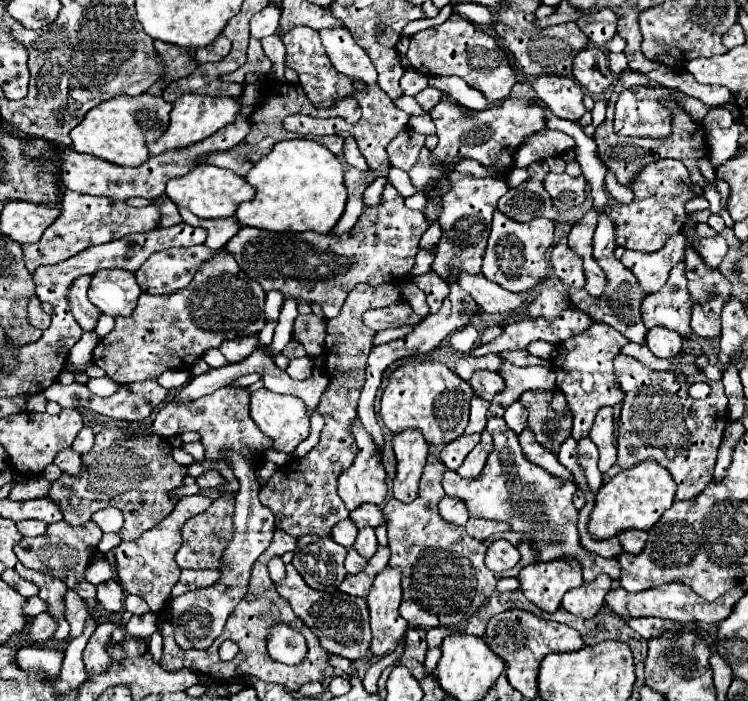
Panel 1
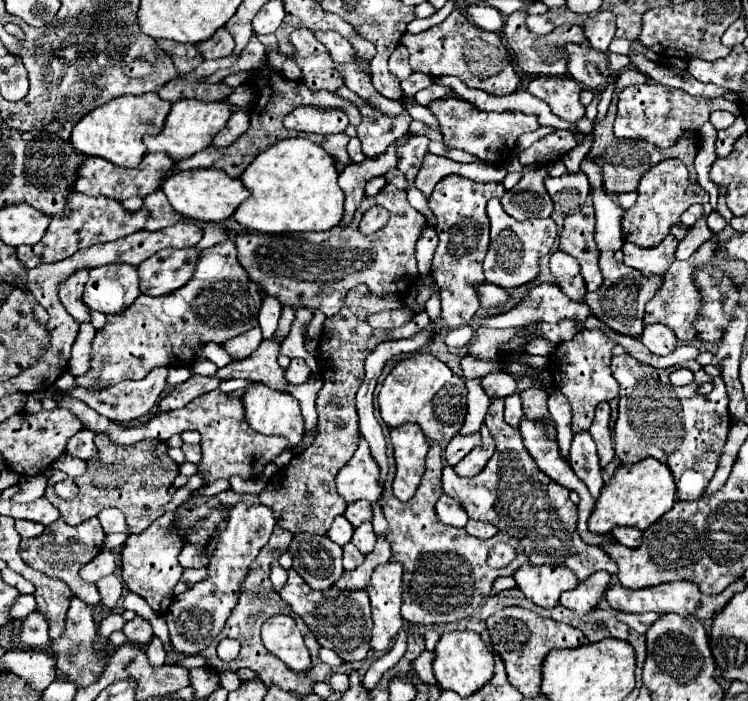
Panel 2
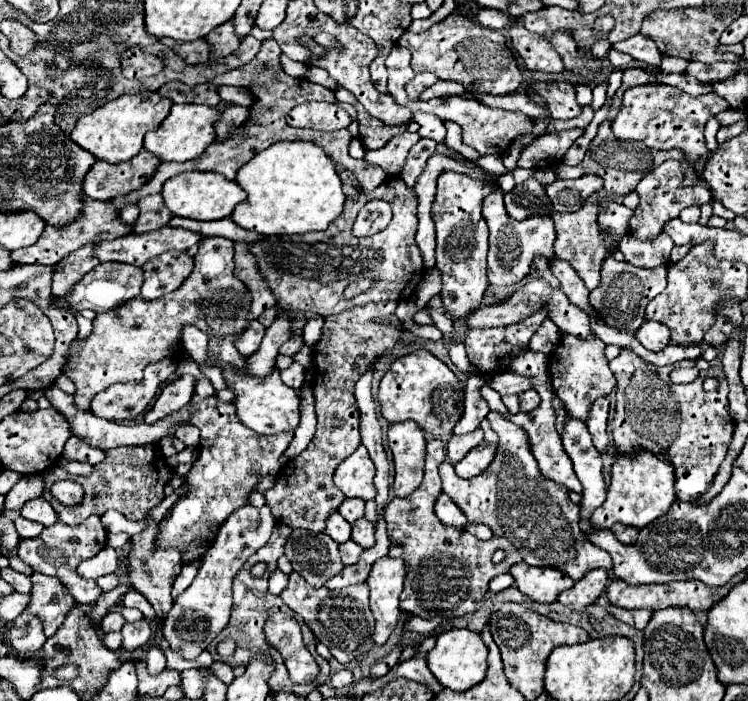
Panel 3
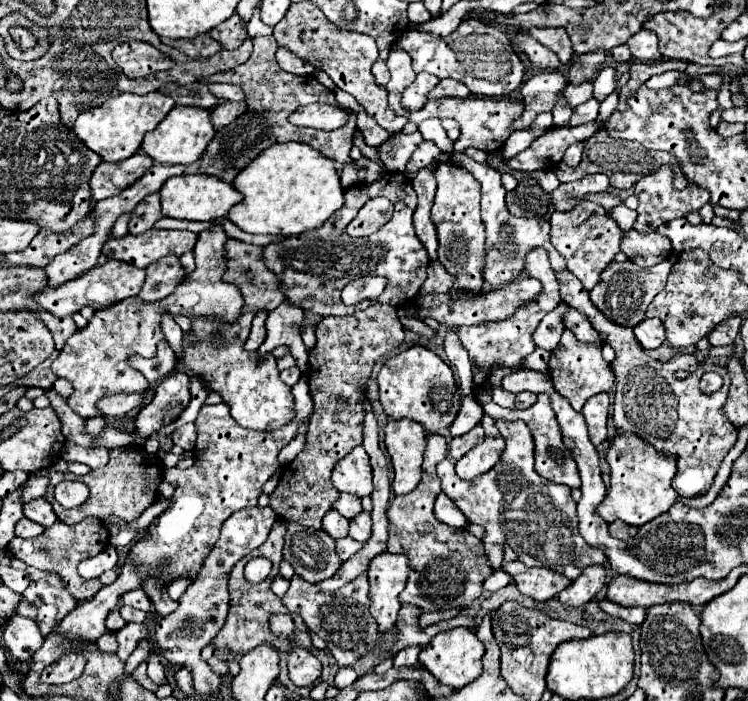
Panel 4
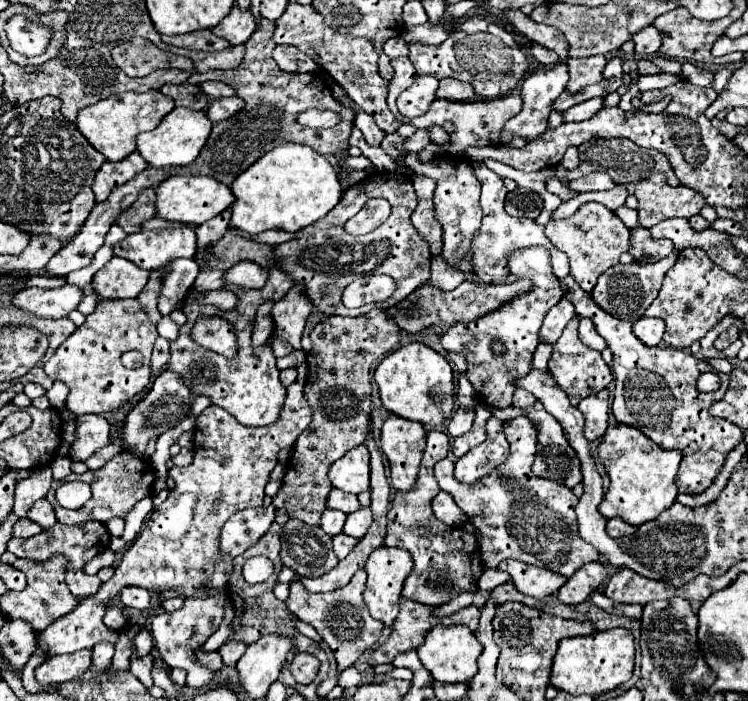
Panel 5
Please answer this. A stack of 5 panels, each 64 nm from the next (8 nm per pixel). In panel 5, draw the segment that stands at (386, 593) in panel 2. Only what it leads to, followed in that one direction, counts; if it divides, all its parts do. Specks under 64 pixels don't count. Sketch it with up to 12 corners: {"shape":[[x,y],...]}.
{"shape":[[378,548],[366,564],[364,600],[390,626],[412,570],[400,548]]}

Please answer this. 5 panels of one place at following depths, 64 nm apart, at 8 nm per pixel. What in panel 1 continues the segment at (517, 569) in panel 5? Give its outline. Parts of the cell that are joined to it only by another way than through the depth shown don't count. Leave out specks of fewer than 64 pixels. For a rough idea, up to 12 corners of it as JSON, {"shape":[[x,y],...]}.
{"shape":[[560,558],[520,570],[520,590],[544,612],[582,586],[582,566]]}

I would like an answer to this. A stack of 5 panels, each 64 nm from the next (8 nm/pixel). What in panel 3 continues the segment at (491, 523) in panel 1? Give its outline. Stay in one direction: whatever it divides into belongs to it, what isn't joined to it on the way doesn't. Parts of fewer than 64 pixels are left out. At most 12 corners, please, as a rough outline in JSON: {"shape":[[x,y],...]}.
{"shape":[[468,522],[466,530],[480,540],[492,538],[486,524]]}

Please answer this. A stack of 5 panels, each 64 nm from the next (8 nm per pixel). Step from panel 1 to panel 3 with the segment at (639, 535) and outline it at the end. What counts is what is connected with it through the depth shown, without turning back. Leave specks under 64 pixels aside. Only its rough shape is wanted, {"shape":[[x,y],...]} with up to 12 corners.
{"shape":[[614,524],[614,532],[622,544],[634,544],[638,528]]}

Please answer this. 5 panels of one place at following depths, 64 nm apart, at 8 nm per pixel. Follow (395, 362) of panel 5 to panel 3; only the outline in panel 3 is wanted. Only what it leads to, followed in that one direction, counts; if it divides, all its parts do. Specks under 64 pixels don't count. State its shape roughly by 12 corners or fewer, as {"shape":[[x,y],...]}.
{"shape":[[428,350],[398,358],[378,390],[380,414],[452,434],[464,384]]}

